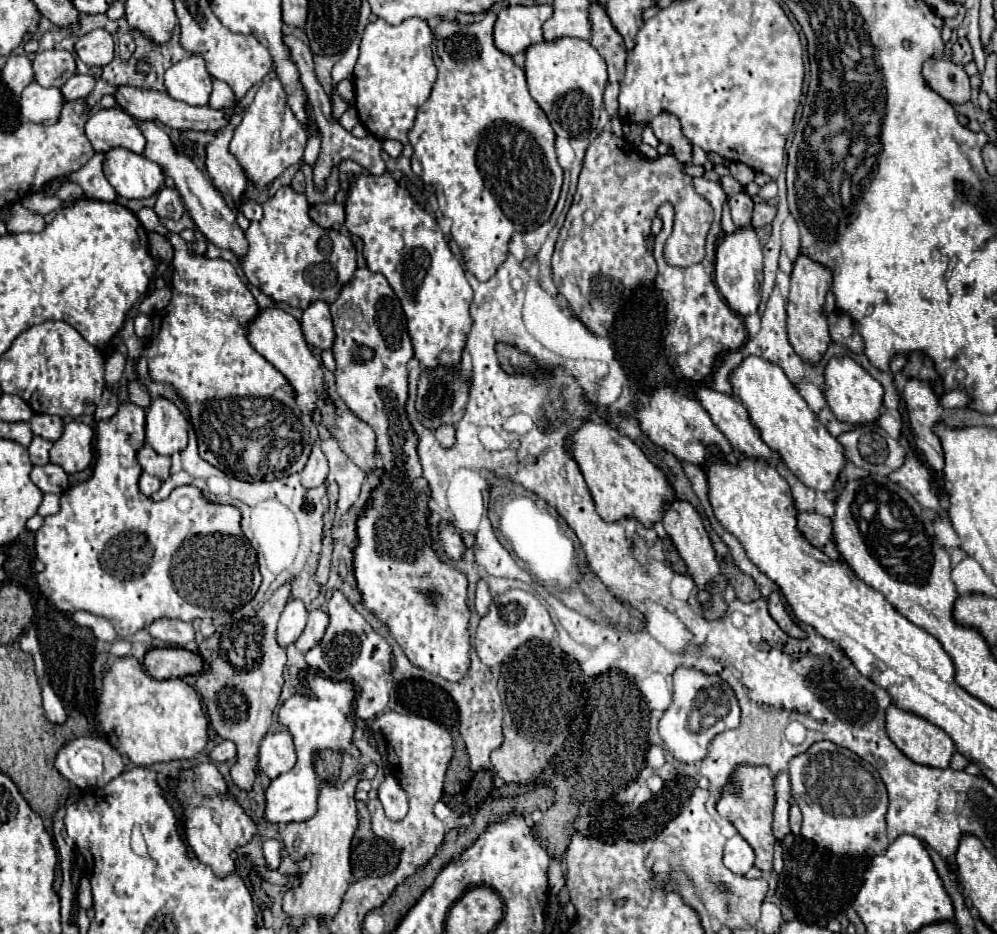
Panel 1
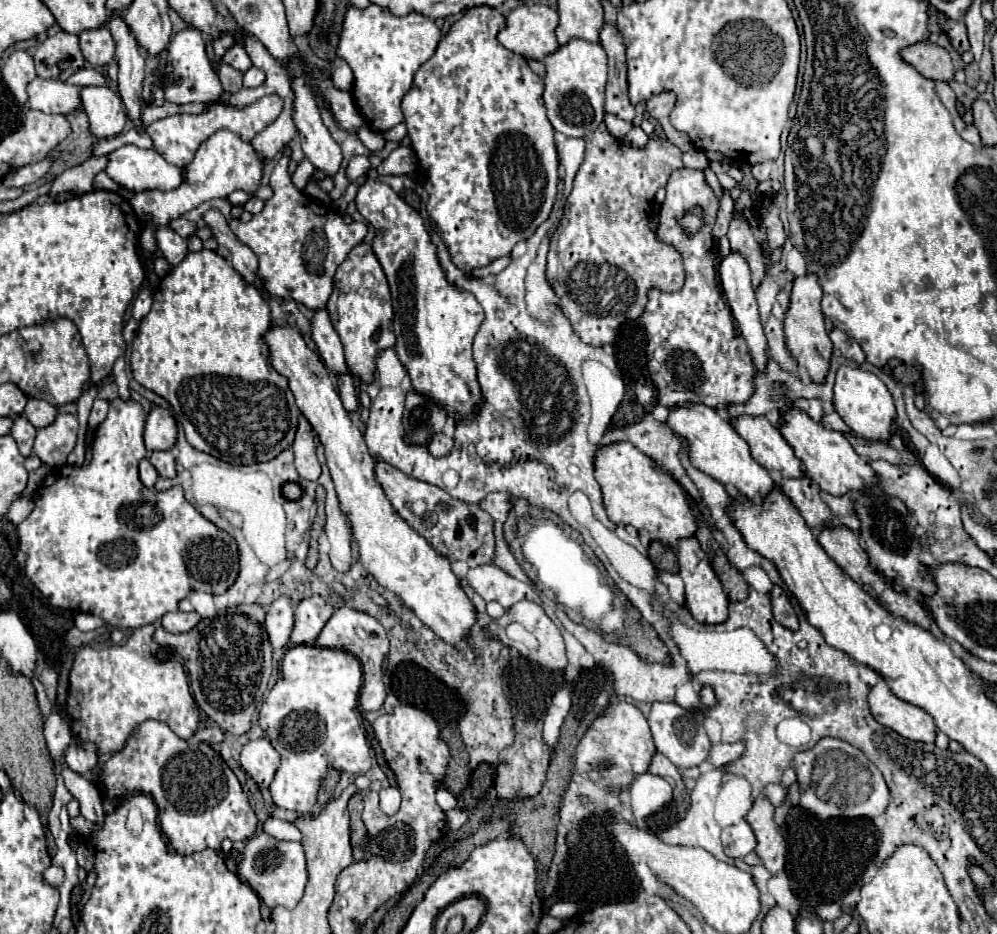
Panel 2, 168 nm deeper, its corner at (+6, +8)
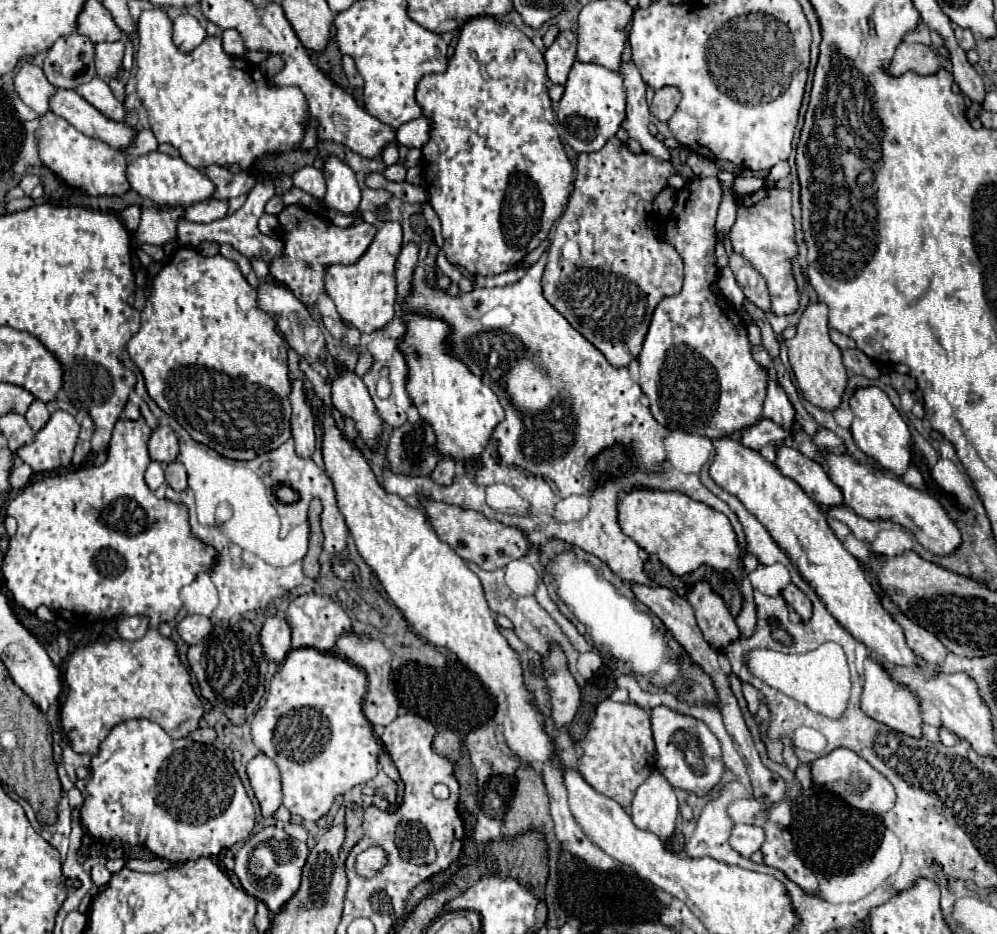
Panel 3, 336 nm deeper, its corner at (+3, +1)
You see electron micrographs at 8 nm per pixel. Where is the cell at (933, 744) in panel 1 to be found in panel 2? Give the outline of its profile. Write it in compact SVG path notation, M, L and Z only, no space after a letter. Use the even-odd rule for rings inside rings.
M878 678L878 682L870 688L868 704L878 724L896 730L908 740L934 742L936 724L932 716L926 710L894 696L884 678Z

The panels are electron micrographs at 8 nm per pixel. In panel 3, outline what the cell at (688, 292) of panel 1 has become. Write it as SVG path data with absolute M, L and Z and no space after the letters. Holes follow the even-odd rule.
M717 177L693 179L677 193L677 201L671 211L671 219L667 223L665 239L683 257L685 283L679 295L667 297L657 305L649 331L643 341L643 351L639 355L639 367L641 367L639 385L649 399L653 417L661 425L669 425L673 429L703 435L709 439L731 435L743 427L753 425L763 411L763 399L765 399L765 371L753 361L745 323L729 303L721 305L719 297L713 293L713 283L717 281L715 219L717 219L719 203L721 203L721 185Z

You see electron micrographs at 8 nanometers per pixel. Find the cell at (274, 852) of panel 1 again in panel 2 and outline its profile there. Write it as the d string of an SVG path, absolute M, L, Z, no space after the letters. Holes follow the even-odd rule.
M268 818L264 822L264 832L272 834L274 838L280 838L280 840L300 840L302 838L302 834L296 826L292 826L286 820L280 820L280 818Z

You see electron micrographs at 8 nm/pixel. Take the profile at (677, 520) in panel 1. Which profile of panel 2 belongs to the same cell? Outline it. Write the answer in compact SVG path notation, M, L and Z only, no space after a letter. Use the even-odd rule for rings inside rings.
M696 538L680 540L678 544L678 564L680 564L680 576L686 586L686 608L690 614L702 622L702 624L722 624L728 618L728 596L724 594L720 580L716 578L706 554L700 550L700 544Z

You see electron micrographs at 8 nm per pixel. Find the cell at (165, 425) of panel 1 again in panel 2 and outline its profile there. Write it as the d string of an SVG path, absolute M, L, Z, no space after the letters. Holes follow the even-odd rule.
M154 408L146 418L144 442L148 452L170 450L176 444L176 422L166 408Z

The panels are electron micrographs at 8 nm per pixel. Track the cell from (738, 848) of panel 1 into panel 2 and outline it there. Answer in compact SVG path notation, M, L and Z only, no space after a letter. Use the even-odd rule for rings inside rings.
M746 820L722 830L722 844L730 858L744 858L756 846L756 836Z

